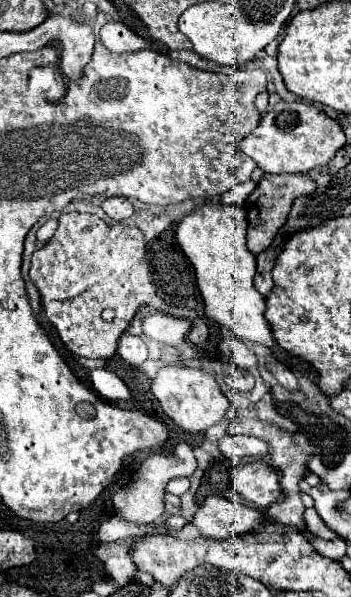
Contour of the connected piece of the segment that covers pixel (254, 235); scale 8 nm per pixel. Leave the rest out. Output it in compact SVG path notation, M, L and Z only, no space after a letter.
M264 174L264 178L256 186L256 190L246 200L248 222L250 222L250 226L248 226L248 248L254 254L260 254L260 252L268 250L274 244L278 230L286 224L286 218L290 214L290 208L292 208L294 200L302 194L312 194L314 190L316 190L314 180L310 180L304 174L282 174L282 176Z

